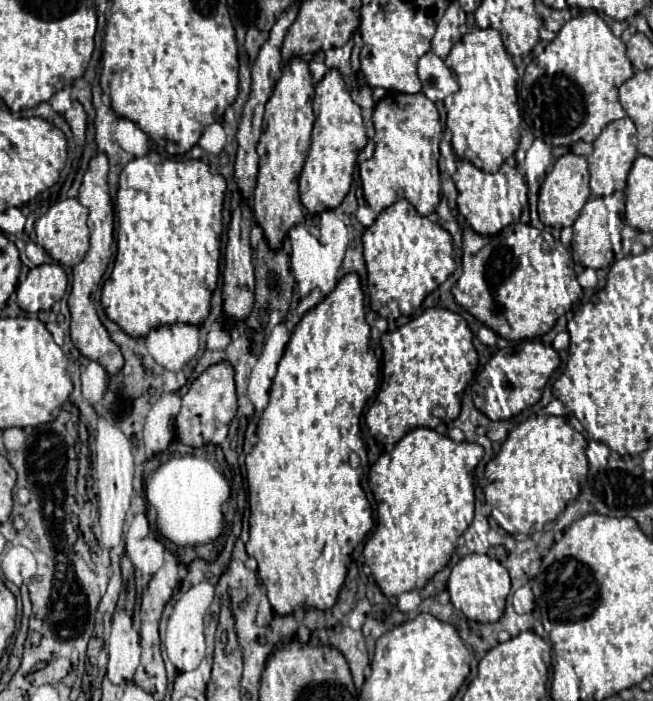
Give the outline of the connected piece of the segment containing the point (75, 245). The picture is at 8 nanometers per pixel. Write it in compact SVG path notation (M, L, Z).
M65 199L55 203L43 217L35 221L37 243L59 263L63 265L77 265L87 249L89 249L89 227L87 227L87 209L77 199Z

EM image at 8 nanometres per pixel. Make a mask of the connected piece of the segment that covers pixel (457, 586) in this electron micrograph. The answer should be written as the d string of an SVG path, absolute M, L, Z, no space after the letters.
M471 553L463 557L451 569L451 577L447 581L447 591L451 595L451 603L455 605L455 609L461 609L467 619L479 621L479 623L499 621L505 609L505 599L509 595L509 589L511 589L511 579L507 569L497 559L491 559L479 553Z

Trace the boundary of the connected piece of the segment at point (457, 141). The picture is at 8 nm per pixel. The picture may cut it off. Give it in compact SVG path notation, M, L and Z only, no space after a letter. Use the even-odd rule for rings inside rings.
M477 29L467 33L447 55L445 65L457 75L459 91L448 96L443 102L447 111L446 129L451 131L453 151L461 161L469 161L485 173L497 173L499 167L519 147L519 125L521 115L517 107L517 69L503 47L501 35L495 29Z

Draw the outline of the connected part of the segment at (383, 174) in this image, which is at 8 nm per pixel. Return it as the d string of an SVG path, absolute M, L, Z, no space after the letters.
M387 93L375 107L375 153L359 165L361 185L369 207L375 213L391 207L399 199L407 199L419 215L431 215L441 199L439 177L439 141L442 123L433 101L423 93Z

